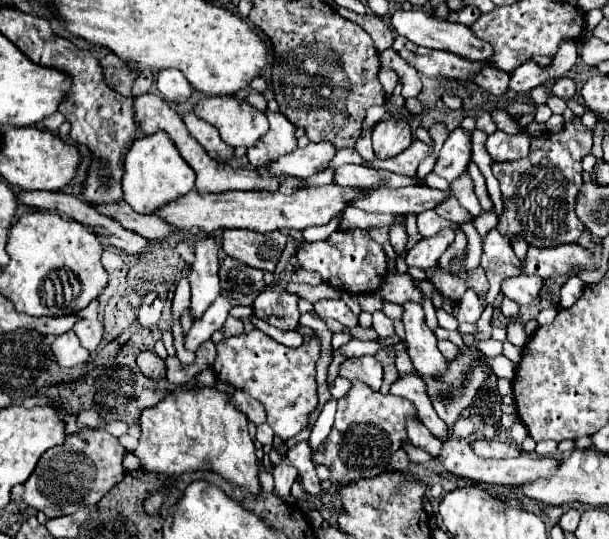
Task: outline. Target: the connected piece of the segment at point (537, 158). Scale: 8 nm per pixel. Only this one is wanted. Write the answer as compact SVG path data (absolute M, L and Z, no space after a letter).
M577 119L575 123L565 123L565 129L559 133L533 137L527 159L493 163L493 175L499 179L503 195L503 213L497 231L507 241L521 237L527 245L545 249L575 243L581 237L585 227L575 213L575 203L583 187L581 157L591 153L591 145L591 131Z

